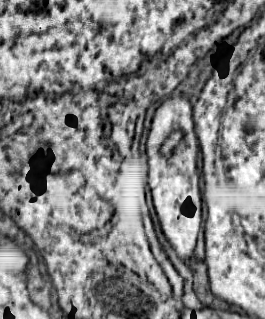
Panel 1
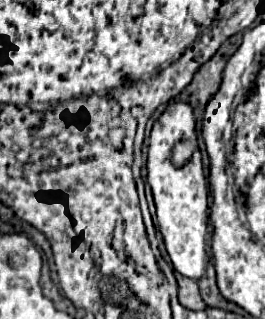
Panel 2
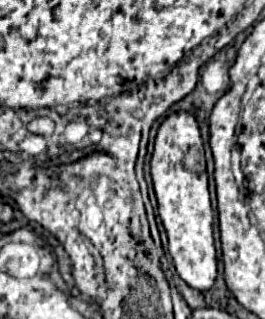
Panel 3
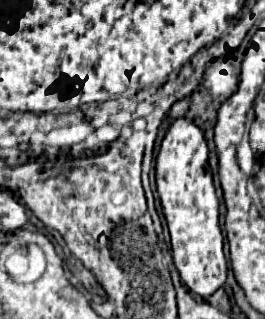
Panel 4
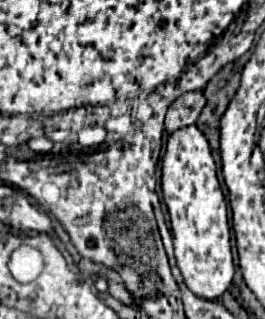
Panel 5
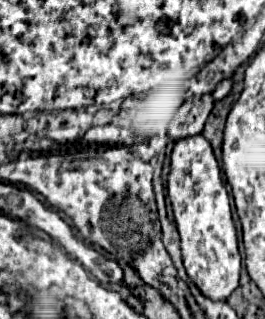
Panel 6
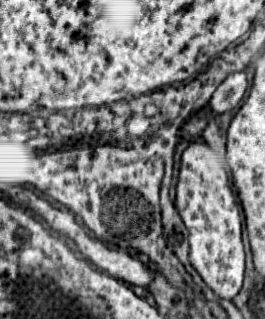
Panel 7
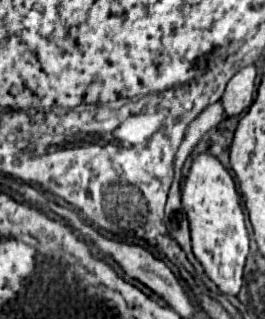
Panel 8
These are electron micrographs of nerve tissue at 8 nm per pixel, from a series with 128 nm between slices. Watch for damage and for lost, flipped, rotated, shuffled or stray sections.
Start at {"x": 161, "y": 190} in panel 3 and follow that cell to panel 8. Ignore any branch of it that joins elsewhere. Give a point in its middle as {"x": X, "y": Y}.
{"x": 220, "y": 233}

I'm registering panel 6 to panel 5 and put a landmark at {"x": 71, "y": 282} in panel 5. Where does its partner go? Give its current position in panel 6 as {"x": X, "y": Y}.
{"x": 71, "y": 282}

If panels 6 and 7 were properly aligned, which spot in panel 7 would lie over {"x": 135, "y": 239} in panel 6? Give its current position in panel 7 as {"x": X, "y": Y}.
{"x": 135, "y": 239}

